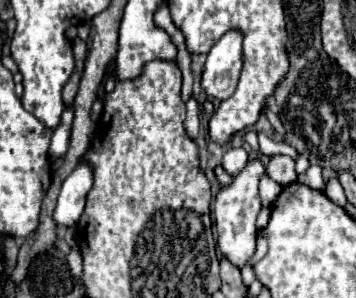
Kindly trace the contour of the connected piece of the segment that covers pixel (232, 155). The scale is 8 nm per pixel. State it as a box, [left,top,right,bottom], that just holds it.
[222,148,248,176]

